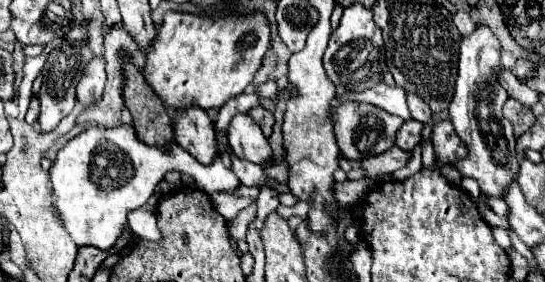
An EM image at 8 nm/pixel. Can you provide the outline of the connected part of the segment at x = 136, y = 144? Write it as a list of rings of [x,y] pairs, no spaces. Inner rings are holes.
[[[95,125],[81,131],[57,153],[55,165],[51,167],[55,209],[61,213],[67,233],[79,247],[89,245],[101,251],[109,251],[127,225],[127,213],[147,203],[147,199],[153,195],[155,185],[167,171],[179,171],[183,175],[195,177],[197,189],[205,193],[233,193],[241,185],[235,173],[223,165],[219,155],[209,165],[203,165],[177,143],[159,147],[145,145],[137,139],[133,125]]]

